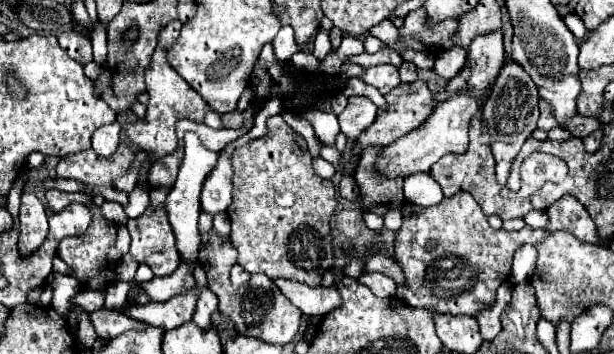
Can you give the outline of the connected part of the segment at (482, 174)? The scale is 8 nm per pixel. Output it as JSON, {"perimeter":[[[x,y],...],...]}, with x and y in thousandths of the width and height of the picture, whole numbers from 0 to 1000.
{"perimeter":[[[782,322],[772,328],[769,350],[765,350],[765,418],[756,435],[730,435],[700,475],[700,492],[707,497],[707,508],[720,525],[723,554],[739,554],[752,537],[765,542],[772,554],[772,565],[785,582],[785,593],[798,610],[798,605],[811,605],[818,621],[827,616],[853,616],[863,593],[863,548],[837,548],[827,531],[814,525],[808,514],[805,497],[805,441],[798,424],[798,379],[795,367],[788,367],[785,345],[782,345]]]}

